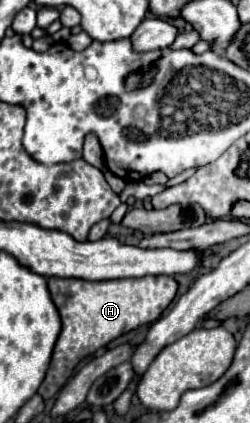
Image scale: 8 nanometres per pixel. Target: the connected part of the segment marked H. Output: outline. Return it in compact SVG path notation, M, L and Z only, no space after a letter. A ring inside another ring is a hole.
M52 276L48 278L48 290L62 318L62 332L56 340L46 378L38 390L44 400L54 398L60 392L82 358L142 324L156 322L176 296L178 284L172 276L142 276L100 282Z

